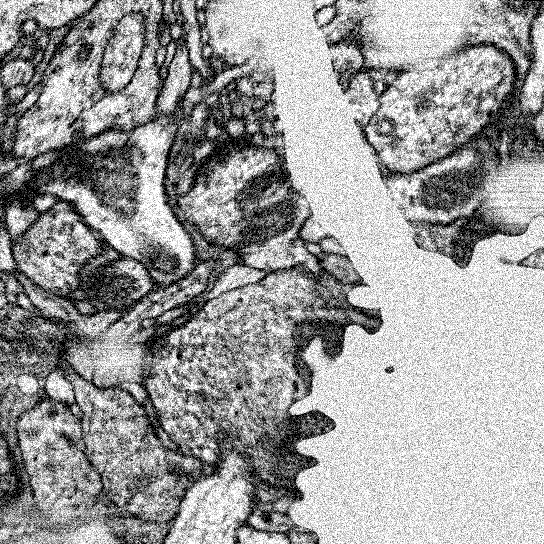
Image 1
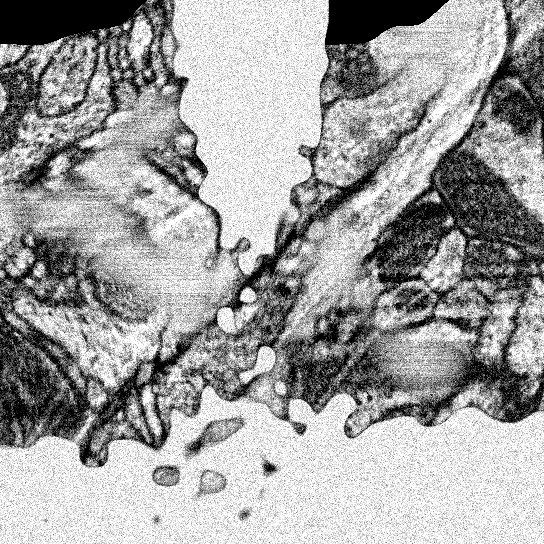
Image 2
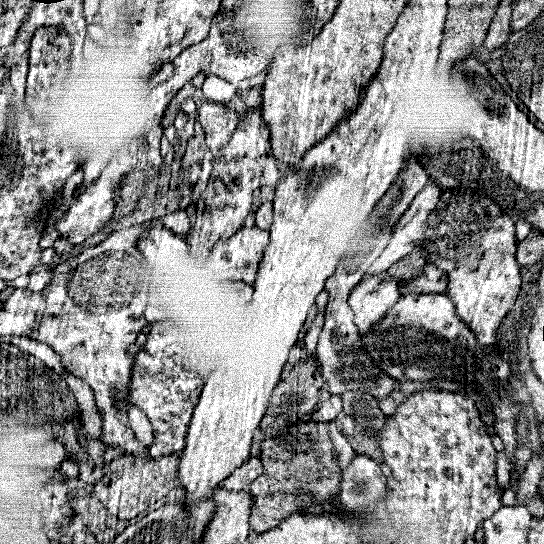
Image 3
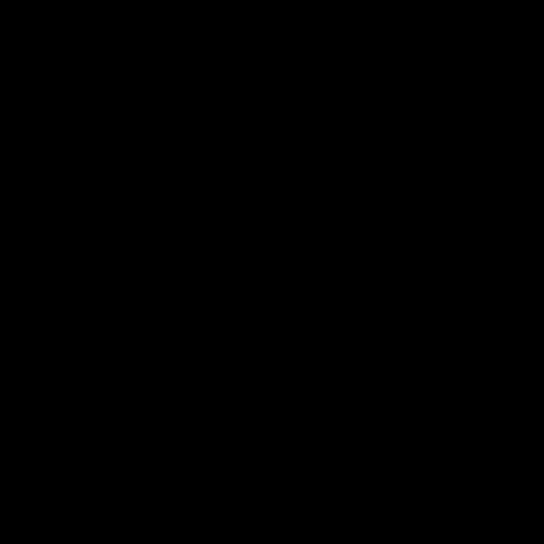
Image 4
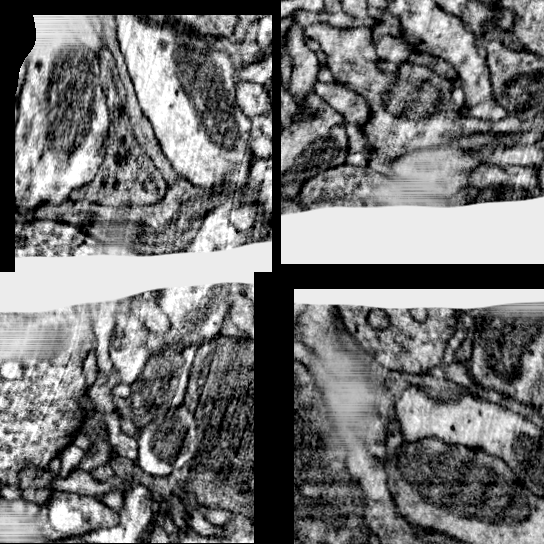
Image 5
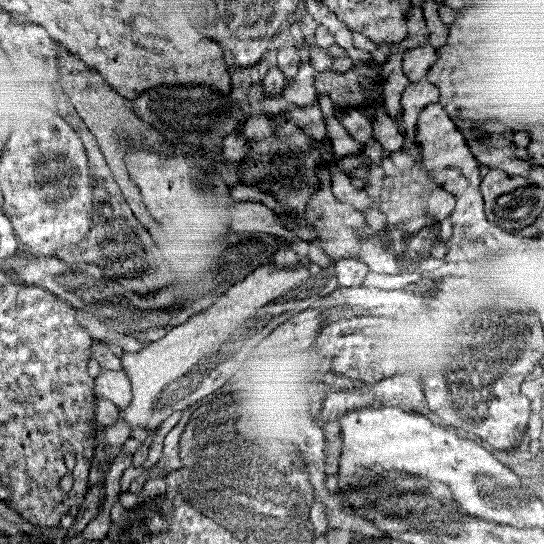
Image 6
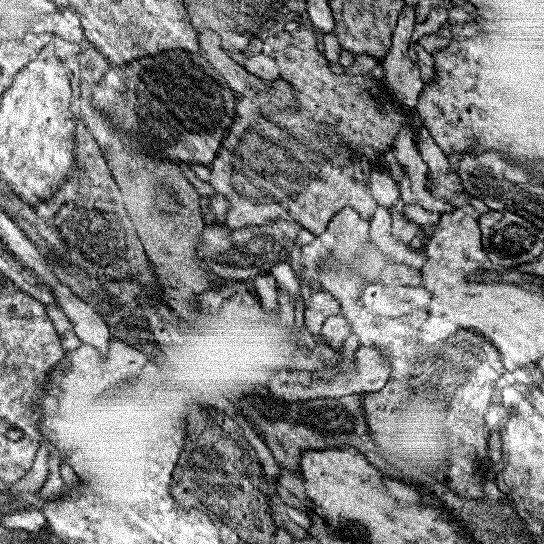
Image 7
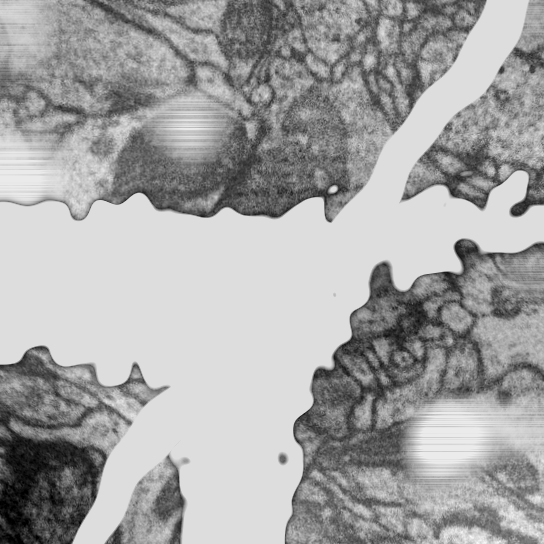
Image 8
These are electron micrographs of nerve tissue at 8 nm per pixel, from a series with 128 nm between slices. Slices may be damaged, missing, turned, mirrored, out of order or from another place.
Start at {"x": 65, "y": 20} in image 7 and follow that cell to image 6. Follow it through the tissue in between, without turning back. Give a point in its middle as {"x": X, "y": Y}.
{"x": 34, "y": 55}

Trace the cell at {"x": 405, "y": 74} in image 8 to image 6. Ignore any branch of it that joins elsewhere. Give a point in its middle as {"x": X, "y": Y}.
{"x": 439, "y": 31}

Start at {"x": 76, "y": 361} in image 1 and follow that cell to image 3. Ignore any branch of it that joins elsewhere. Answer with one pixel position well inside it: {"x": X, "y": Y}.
{"x": 91, "y": 421}

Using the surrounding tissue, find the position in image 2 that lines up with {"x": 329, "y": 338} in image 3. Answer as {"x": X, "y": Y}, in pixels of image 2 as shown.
{"x": 362, "y": 363}

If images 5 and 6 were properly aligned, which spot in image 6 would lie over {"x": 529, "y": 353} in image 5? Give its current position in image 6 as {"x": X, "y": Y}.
{"x": 498, "y": 386}

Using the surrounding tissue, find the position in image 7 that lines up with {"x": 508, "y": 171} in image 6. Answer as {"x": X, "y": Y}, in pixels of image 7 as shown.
{"x": 508, "y": 210}

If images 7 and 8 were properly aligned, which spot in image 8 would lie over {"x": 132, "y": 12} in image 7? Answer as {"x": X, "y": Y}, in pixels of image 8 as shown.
{"x": 115, "y": 72}

